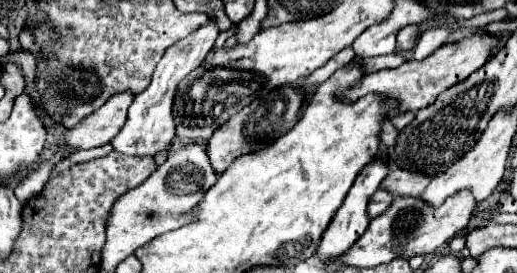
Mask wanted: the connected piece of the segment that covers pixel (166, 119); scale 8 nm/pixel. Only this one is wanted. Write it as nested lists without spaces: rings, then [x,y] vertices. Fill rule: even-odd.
[[[209,17],[209,23],[199,27],[195,33],[187,35],[185,39],[177,41],[175,45],[171,45],[163,59],[159,61],[155,73],[153,73],[153,81],[151,85],[135,95],[131,107],[129,107],[129,115],[127,115],[127,123],[123,125],[123,129],[119,131],[119,135],[111,141],[113,149],[123,153],[123,155],[135,155],[135,157],[153,157],[161,151],[169,151],[171,145],[173,145],[173,139],[175,139],[175,121],[173,121],[173,115],[171,115],[171,109],[173,109],[173,97],[175,97],[175,89],[177,89],[177,83],[189,75],[193,69],[197,69],[203,59],[207,57],[207,53],[211,51],[211,47],[215,45],[219,37],[219,29],[215,25],[215,19]]]

